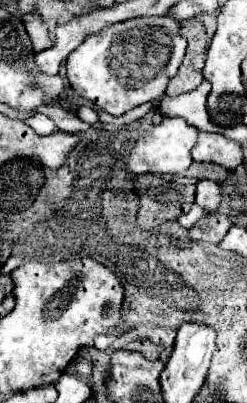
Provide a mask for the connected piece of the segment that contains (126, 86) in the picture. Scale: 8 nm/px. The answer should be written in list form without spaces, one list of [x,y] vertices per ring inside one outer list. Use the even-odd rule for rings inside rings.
[[[143,16],[109,24],[89,34],[67,56],[67,78],[71,88],[109,112],[121,116],[131,108],[153,102],[165,94],[169,80],[185,56],[187,42],[181,36],[181,22],[169,16]]]

